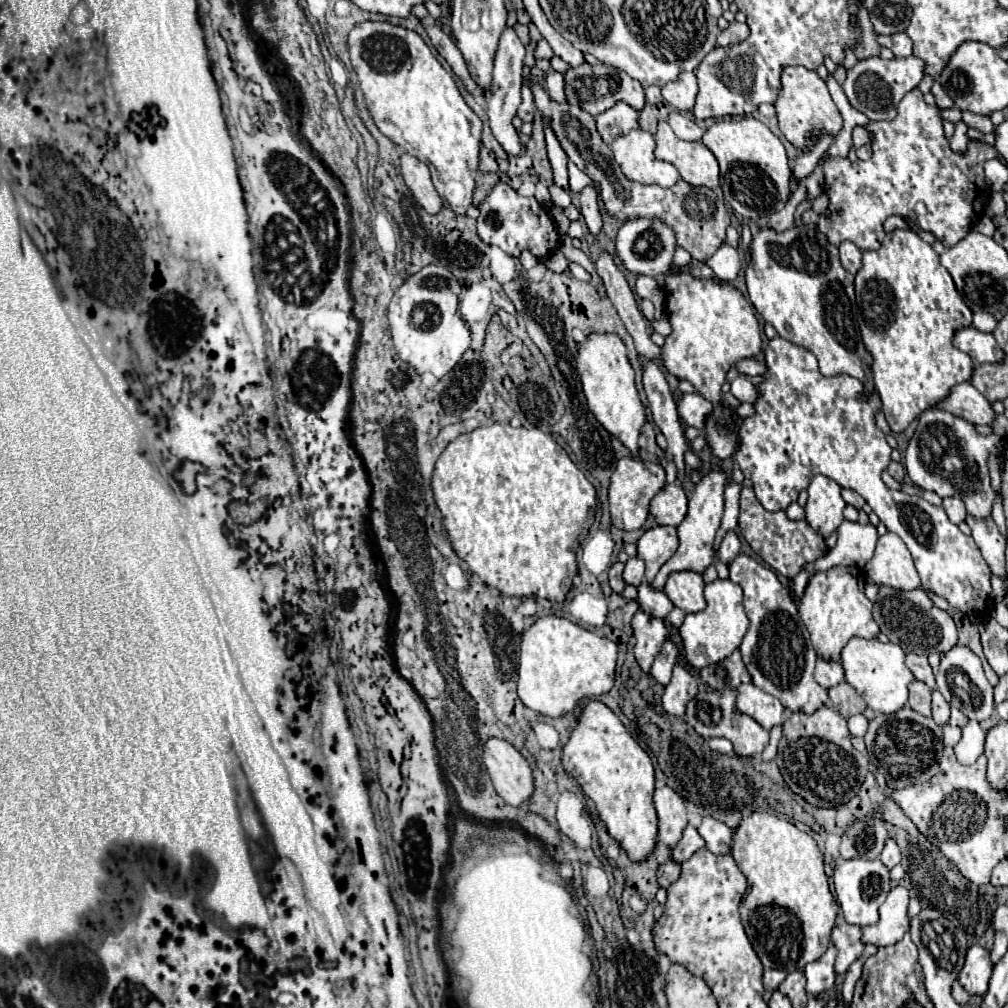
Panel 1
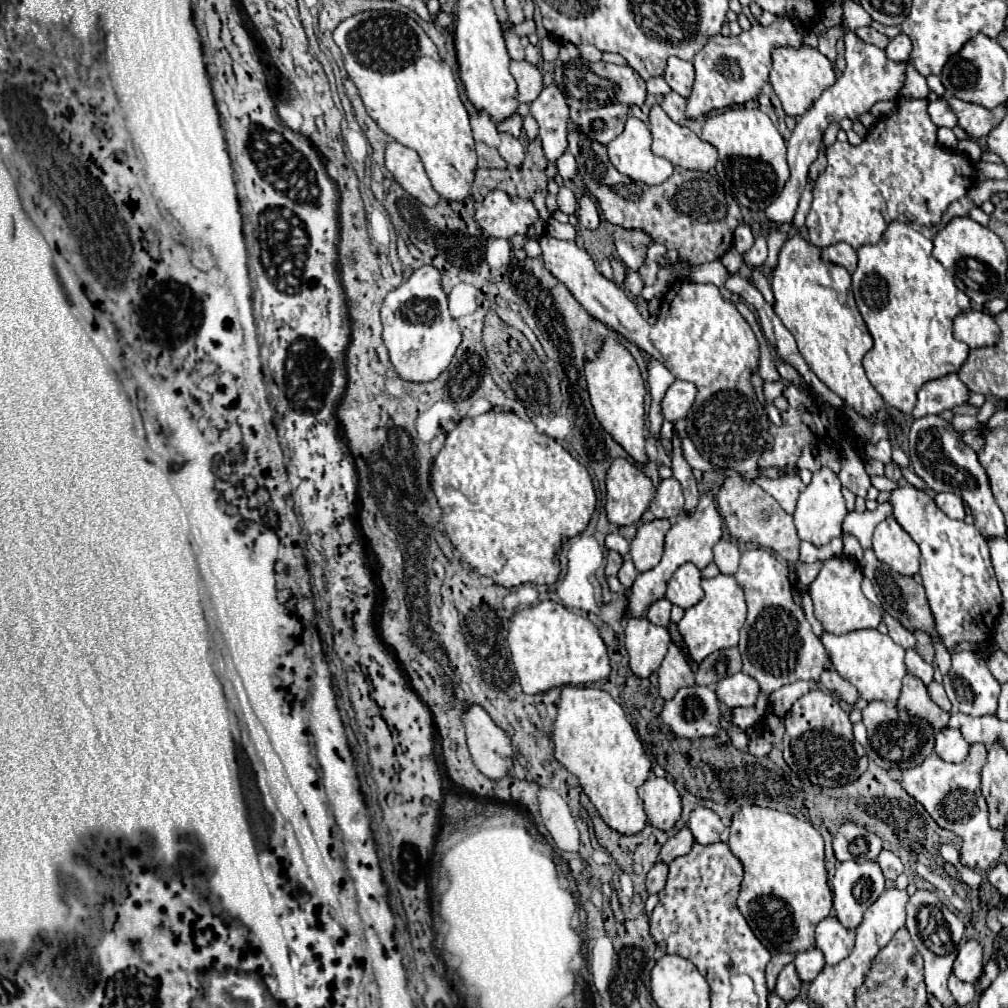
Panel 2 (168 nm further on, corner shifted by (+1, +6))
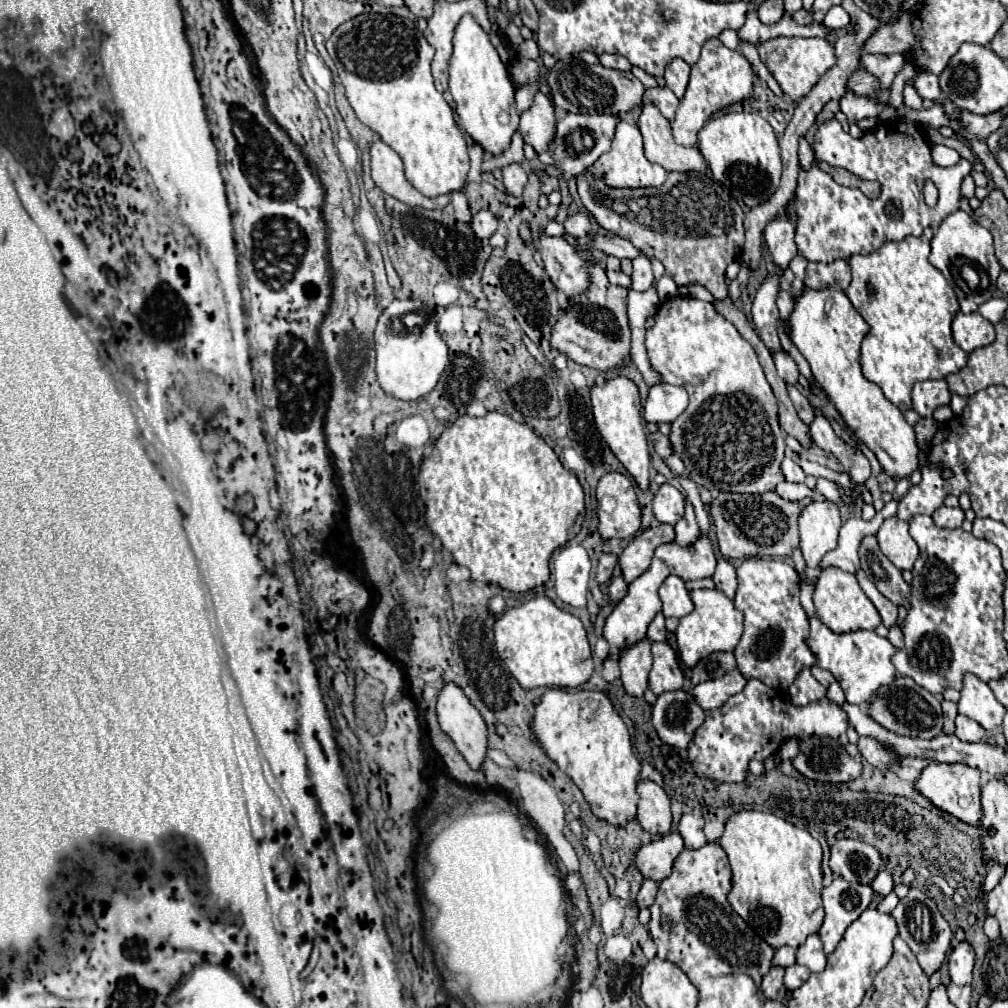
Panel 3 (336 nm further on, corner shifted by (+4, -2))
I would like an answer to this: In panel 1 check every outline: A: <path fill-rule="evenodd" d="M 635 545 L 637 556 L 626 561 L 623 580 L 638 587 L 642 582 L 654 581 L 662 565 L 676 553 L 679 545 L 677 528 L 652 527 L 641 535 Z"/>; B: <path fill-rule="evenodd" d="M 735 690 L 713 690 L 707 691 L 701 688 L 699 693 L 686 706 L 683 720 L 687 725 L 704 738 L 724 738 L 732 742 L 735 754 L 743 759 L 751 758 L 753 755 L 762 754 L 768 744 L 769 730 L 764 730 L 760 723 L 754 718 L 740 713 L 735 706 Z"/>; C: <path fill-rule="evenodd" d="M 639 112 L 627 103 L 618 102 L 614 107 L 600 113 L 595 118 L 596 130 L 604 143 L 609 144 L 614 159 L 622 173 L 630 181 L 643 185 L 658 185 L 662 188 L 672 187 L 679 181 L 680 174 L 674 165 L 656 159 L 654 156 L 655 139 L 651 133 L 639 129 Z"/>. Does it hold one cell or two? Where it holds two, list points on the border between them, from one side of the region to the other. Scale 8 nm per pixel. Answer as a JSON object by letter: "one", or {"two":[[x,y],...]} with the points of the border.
{"A":{"two":[[637,555],[643,562],[645,581]]},"B":"one","C":{"two":[[638,128],[632,128],[609,144]]}}

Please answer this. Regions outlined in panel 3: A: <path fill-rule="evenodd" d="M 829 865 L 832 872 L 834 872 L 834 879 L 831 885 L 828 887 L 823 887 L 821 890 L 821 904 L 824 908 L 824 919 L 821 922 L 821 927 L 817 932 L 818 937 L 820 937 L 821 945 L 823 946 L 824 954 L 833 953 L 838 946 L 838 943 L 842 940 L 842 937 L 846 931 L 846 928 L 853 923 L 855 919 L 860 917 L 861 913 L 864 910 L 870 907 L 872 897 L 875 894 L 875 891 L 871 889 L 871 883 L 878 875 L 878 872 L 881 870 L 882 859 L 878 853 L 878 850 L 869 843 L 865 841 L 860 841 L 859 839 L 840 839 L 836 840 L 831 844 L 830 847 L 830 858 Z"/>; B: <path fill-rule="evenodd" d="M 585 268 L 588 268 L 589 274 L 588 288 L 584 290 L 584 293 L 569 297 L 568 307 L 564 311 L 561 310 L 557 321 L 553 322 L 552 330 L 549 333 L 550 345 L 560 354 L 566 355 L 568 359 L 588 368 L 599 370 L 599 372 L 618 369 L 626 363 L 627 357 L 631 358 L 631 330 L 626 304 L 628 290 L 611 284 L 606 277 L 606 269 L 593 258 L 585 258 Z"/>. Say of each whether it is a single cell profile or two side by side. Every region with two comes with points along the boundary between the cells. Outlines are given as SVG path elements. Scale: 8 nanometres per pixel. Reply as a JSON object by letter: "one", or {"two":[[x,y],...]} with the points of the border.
{"A":{"two":[[834,876],[842,876],[848,881],[860,882],[870,886]]},"B":"one"}

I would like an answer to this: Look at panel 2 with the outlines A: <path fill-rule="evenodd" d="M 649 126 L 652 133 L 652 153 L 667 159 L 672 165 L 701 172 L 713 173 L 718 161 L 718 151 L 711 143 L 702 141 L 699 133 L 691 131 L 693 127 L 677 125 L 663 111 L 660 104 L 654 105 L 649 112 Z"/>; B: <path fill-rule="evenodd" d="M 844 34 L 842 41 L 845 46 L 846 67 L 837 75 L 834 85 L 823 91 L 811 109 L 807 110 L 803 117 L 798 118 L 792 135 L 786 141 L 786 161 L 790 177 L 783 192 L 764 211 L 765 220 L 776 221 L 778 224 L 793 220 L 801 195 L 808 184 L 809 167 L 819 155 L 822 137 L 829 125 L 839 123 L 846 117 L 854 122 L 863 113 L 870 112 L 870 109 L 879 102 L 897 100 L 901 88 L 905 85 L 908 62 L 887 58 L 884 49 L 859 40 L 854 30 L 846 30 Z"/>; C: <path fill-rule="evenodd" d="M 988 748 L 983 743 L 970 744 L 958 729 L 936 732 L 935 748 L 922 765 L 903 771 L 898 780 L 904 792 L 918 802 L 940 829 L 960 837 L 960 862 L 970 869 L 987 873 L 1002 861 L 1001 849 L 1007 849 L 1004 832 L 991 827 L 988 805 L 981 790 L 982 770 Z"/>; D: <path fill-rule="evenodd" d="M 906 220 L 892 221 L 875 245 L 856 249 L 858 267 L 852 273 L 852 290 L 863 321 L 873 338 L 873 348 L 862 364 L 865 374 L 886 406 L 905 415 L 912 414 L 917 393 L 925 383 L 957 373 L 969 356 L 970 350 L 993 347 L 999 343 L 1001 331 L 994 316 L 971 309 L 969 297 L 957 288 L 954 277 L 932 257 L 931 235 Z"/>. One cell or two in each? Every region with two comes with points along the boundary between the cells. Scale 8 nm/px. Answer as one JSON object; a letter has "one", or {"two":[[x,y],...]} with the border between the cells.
{"A":"one","B":"one","C":{"two":[[972,744],[966,757],[958,762],[945,760],[933,752]]},"D":{"two":[[970,309],[959,314],[953,320],[953,334],[970,349]]}}

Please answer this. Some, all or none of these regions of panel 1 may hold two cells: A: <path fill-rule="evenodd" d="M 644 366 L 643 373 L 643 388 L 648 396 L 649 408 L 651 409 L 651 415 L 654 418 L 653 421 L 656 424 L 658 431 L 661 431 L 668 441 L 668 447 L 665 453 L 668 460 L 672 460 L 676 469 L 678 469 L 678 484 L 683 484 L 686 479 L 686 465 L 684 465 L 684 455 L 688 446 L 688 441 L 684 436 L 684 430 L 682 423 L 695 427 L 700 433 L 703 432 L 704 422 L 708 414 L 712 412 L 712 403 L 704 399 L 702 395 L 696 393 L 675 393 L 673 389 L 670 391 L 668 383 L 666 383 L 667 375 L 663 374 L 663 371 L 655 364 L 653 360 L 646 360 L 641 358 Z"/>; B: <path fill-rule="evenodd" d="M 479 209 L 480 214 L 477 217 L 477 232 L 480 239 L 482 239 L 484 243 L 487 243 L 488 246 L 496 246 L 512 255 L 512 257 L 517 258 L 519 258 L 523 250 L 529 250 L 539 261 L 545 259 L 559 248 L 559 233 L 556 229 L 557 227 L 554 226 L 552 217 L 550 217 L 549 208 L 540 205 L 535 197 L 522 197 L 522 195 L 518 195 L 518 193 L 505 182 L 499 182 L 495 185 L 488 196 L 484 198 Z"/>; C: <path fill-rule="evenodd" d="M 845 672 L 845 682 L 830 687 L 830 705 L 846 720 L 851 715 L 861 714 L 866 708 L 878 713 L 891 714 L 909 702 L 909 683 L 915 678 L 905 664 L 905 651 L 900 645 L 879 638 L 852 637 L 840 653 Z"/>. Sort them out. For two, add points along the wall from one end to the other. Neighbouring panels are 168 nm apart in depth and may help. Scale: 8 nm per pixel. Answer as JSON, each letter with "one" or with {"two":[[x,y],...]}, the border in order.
{"A":{"two":[[676,393],[674,400],[676,412],[682,422]]},"B":"one","C":{"two":[[844,682],[855,691],[867,707]]}}

